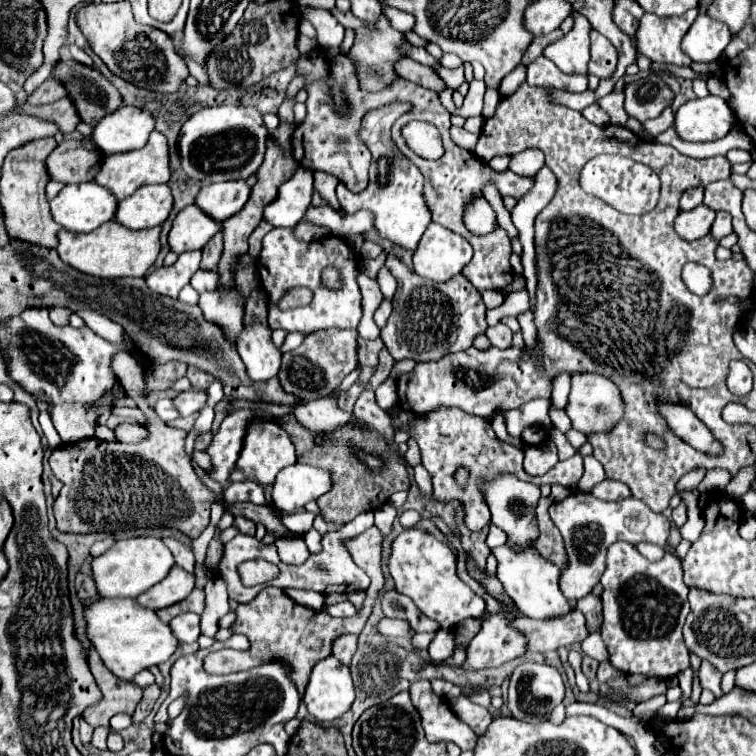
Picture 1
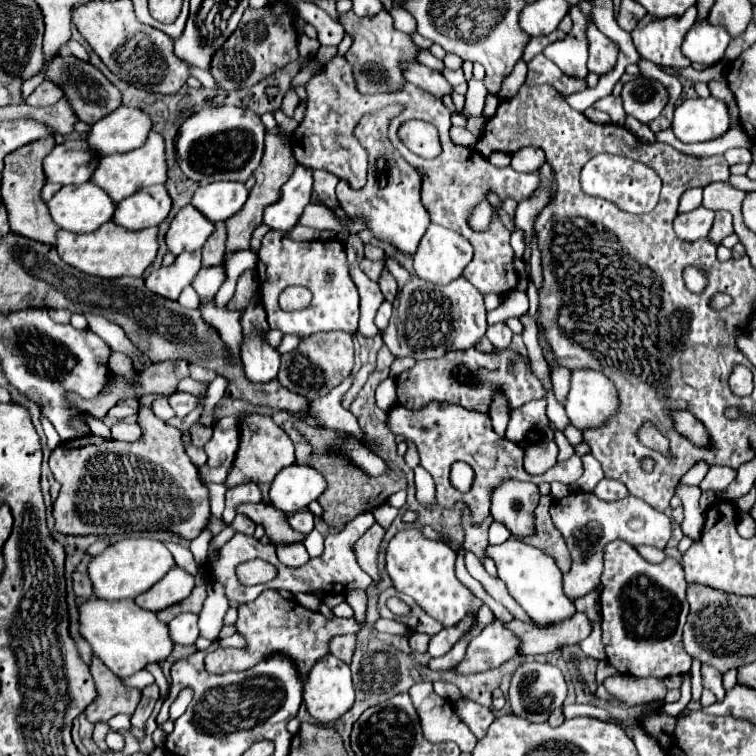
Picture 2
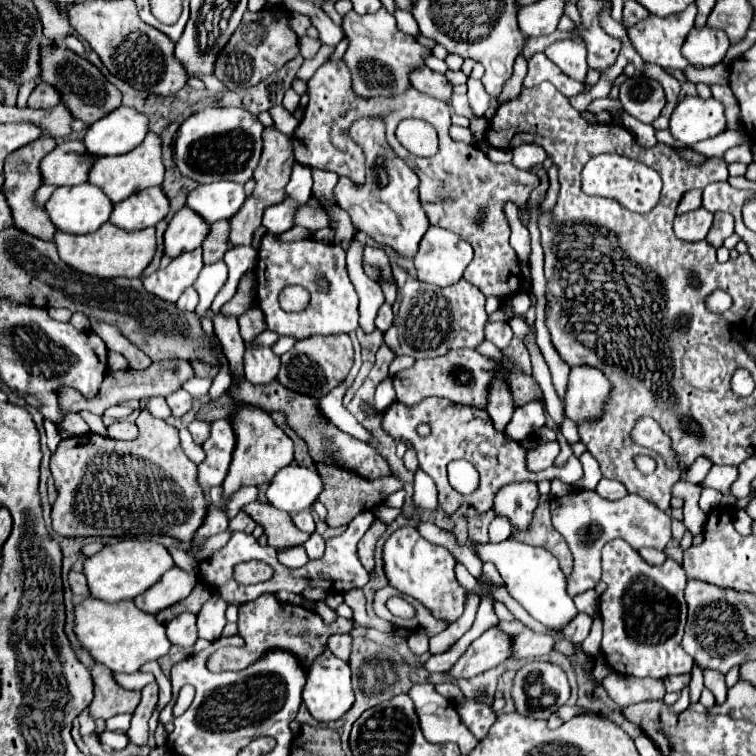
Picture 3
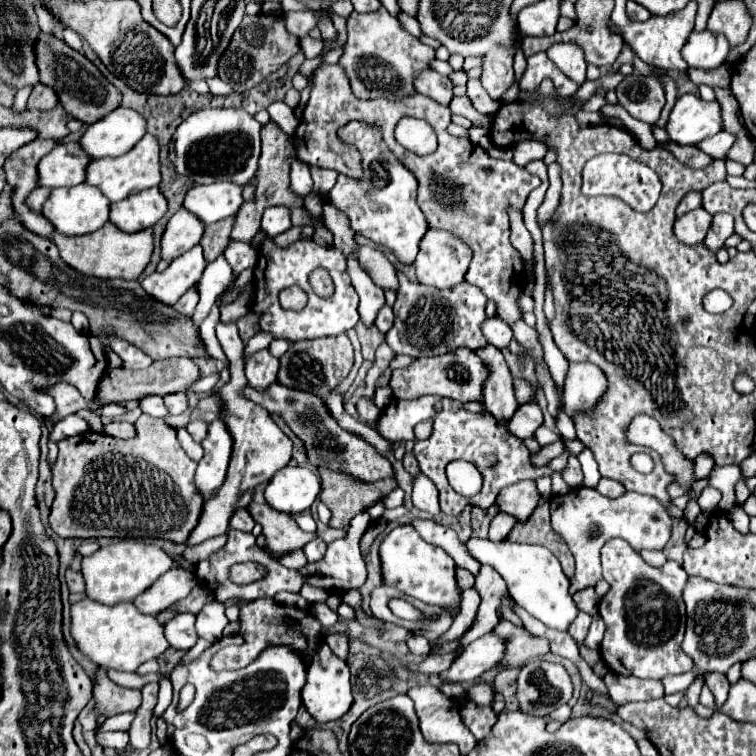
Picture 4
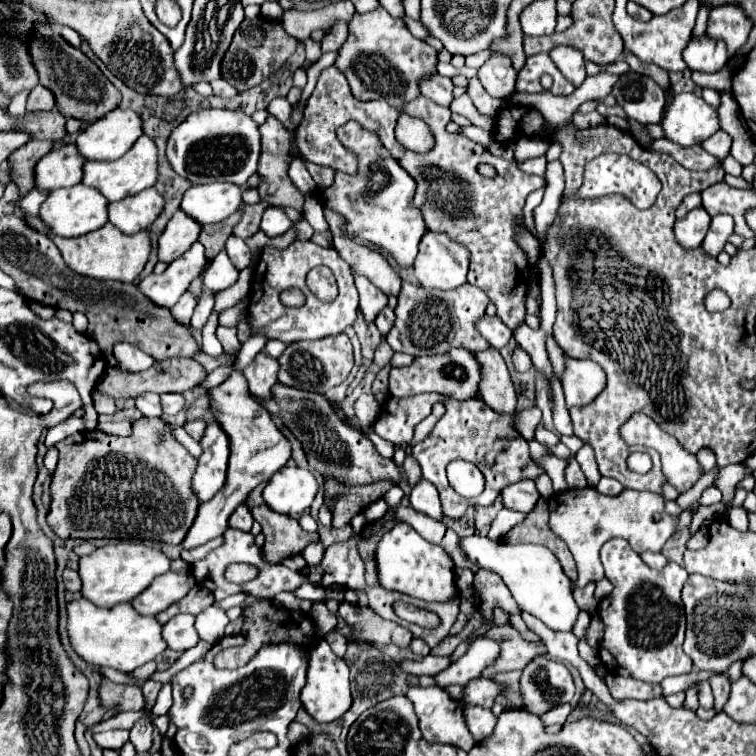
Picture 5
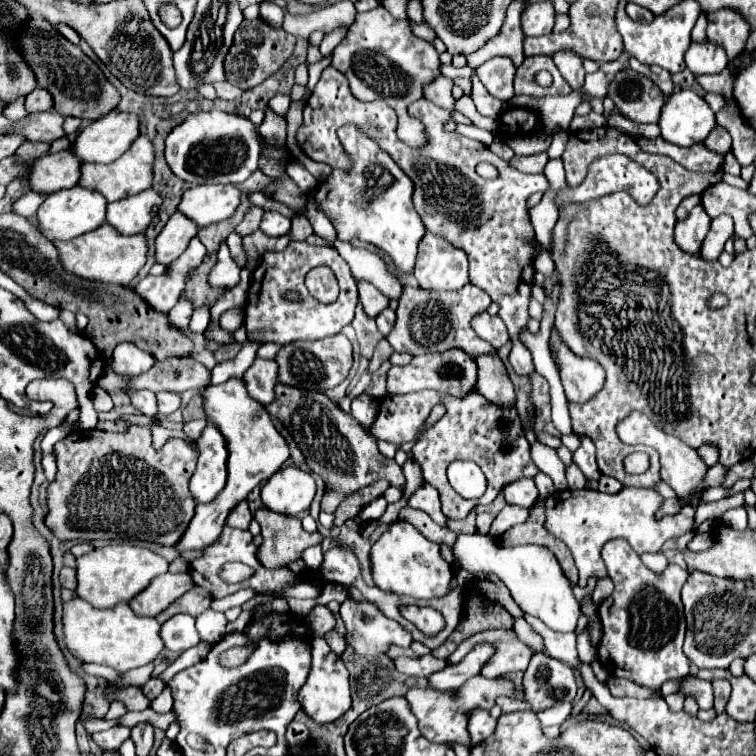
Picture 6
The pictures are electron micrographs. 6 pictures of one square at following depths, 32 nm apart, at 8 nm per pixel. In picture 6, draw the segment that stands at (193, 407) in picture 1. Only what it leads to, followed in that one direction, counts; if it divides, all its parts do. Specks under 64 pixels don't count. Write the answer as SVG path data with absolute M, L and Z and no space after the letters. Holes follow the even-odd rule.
M158 392L156 402L158 402L160 414L172 414L180 406L180 396L172 394L172 392Z

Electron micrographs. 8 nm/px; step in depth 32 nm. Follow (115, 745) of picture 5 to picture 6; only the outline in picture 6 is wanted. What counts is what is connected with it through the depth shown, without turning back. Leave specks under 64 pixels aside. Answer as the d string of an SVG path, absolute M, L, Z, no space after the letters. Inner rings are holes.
M112 726L104 732L96 732L92 734L92 740L100 746L100 748L120 748L122 742L130 736L130 728L128 726Z

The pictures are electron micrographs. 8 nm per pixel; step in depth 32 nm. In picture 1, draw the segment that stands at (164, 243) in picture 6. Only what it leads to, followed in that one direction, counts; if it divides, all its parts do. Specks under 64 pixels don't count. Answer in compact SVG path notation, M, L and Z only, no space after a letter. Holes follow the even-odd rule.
M188 206L178 212L168 232L170 250L182 254L184 250L200 250L216 232L218 222L206 216L198 206Z

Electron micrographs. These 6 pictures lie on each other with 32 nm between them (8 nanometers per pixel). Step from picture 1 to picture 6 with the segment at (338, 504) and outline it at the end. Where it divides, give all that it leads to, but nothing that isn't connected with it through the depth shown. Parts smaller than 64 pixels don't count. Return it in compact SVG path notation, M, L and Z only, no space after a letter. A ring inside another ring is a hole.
M380 480L380 482L374 482L374 484L370 484L370 486L360 488L360 490L354 492L352 496L344 498L344 502L342 502L342 504L336 508L336 512L334 512L334 516L336 516L334 524L336 524L336 526L342 526L348 518L358 516L358 512L360 512L370 500L382 496L388 486L390 486L390 484L388 484L386 480Z

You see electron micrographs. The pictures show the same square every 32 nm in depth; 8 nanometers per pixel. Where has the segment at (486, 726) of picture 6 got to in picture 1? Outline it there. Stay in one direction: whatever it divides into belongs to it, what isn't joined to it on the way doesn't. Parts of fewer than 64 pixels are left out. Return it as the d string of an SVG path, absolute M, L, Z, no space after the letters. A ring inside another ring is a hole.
M468 696L452 698L450 706L456 712L456 716L460 716L460 720L464 720L476 732L476 736L482 736L488 724L492 722L492 714L484 706L478 706L472 700L468 700Z

